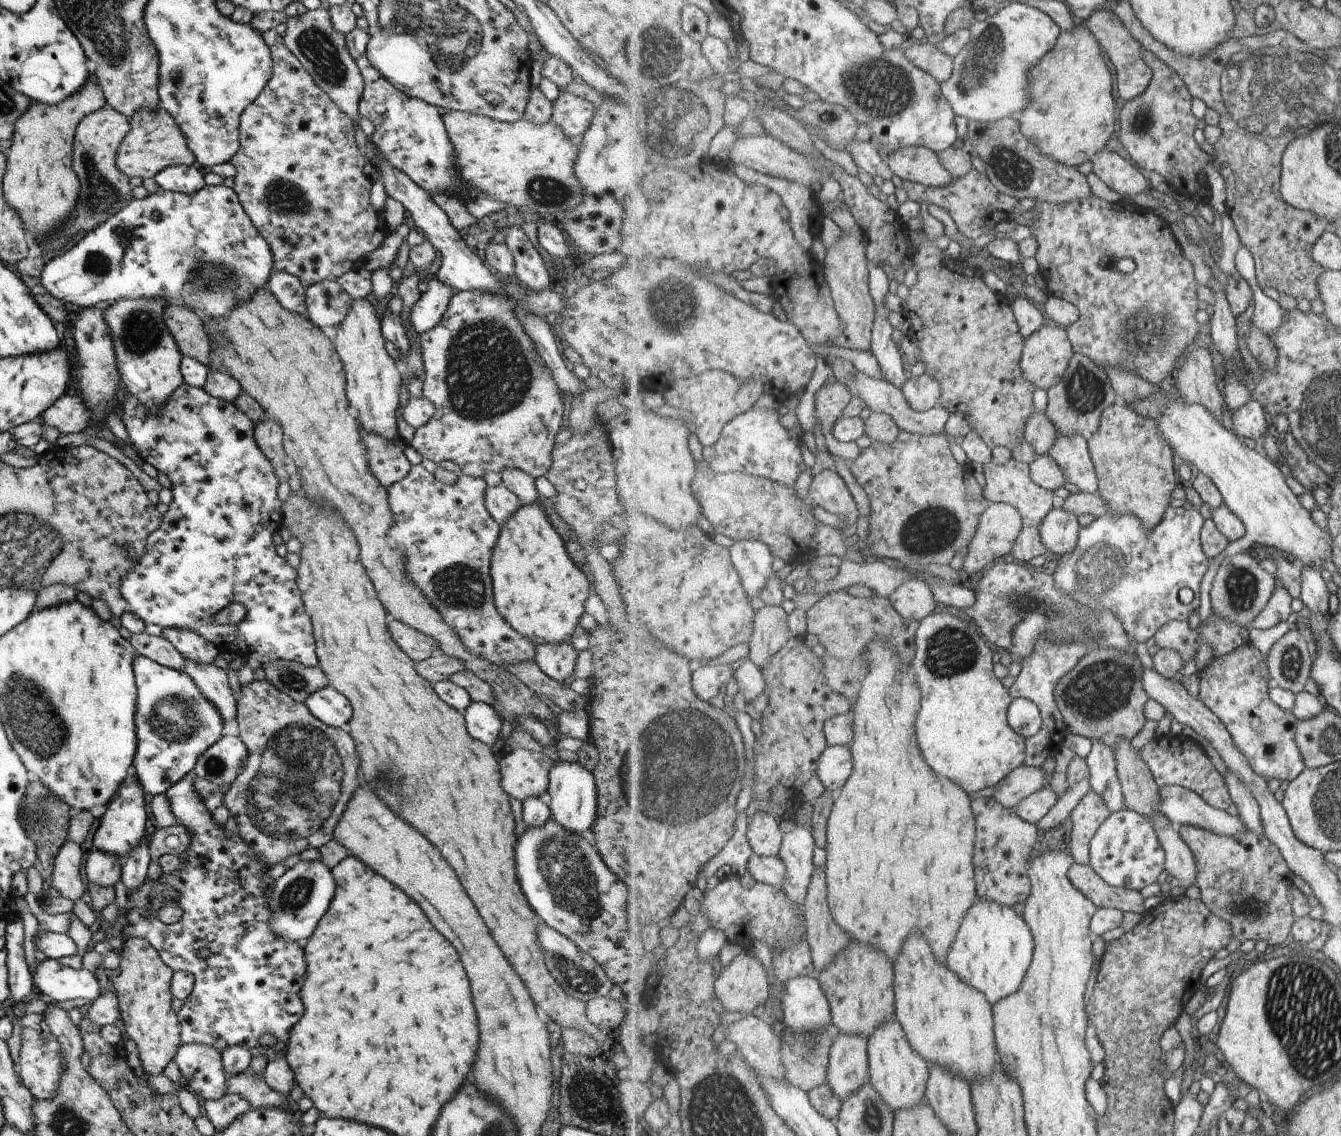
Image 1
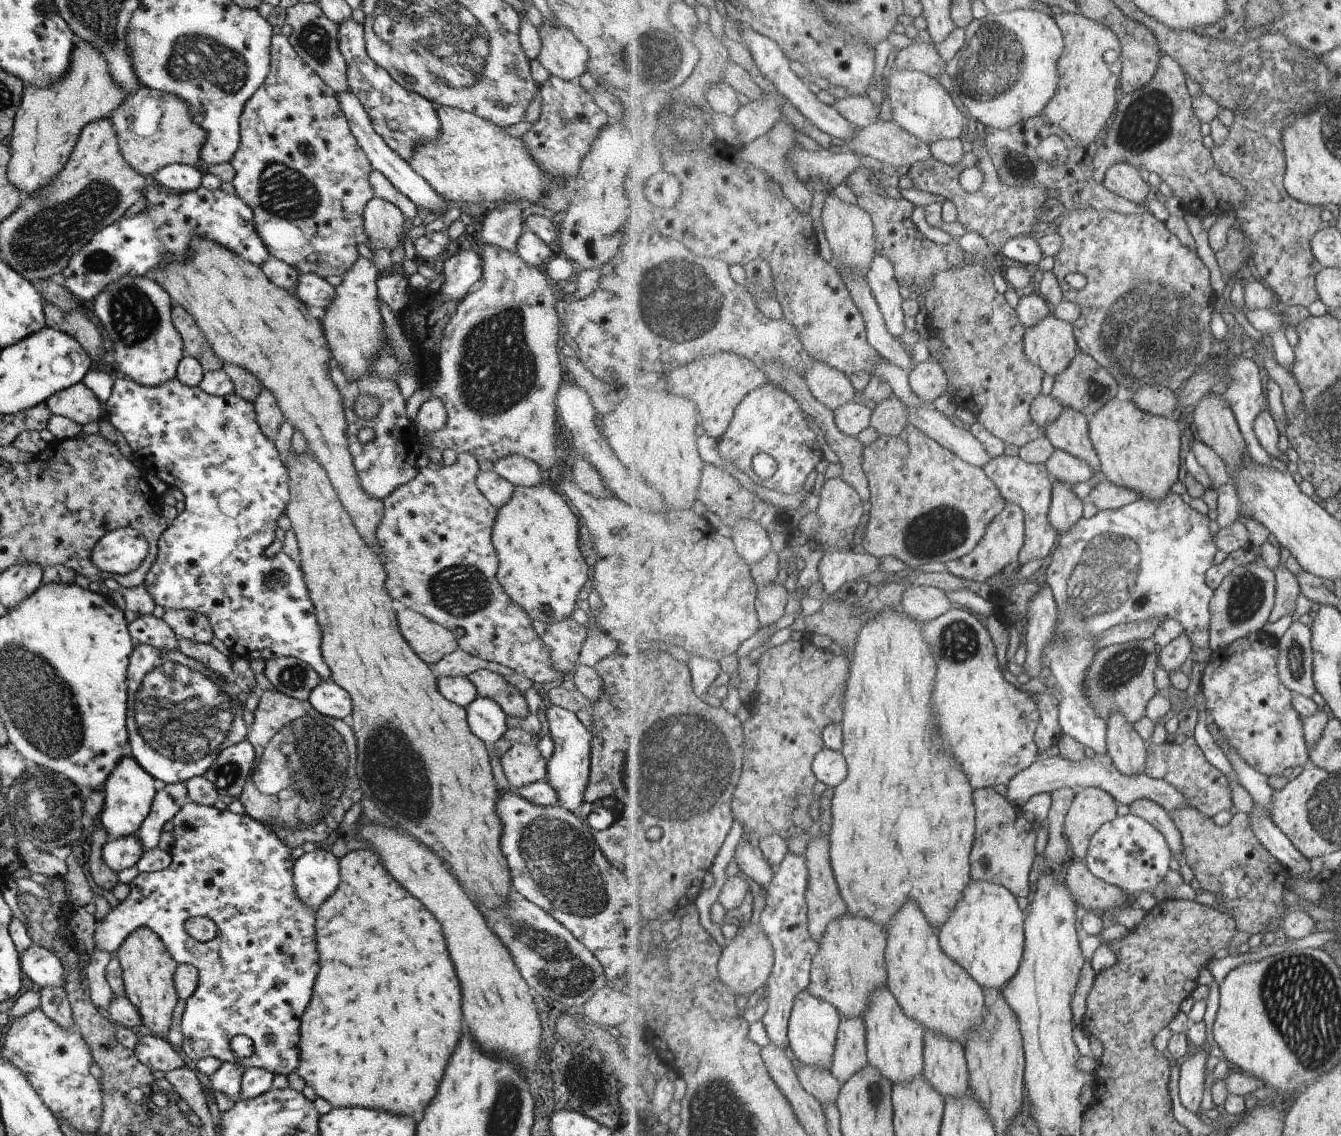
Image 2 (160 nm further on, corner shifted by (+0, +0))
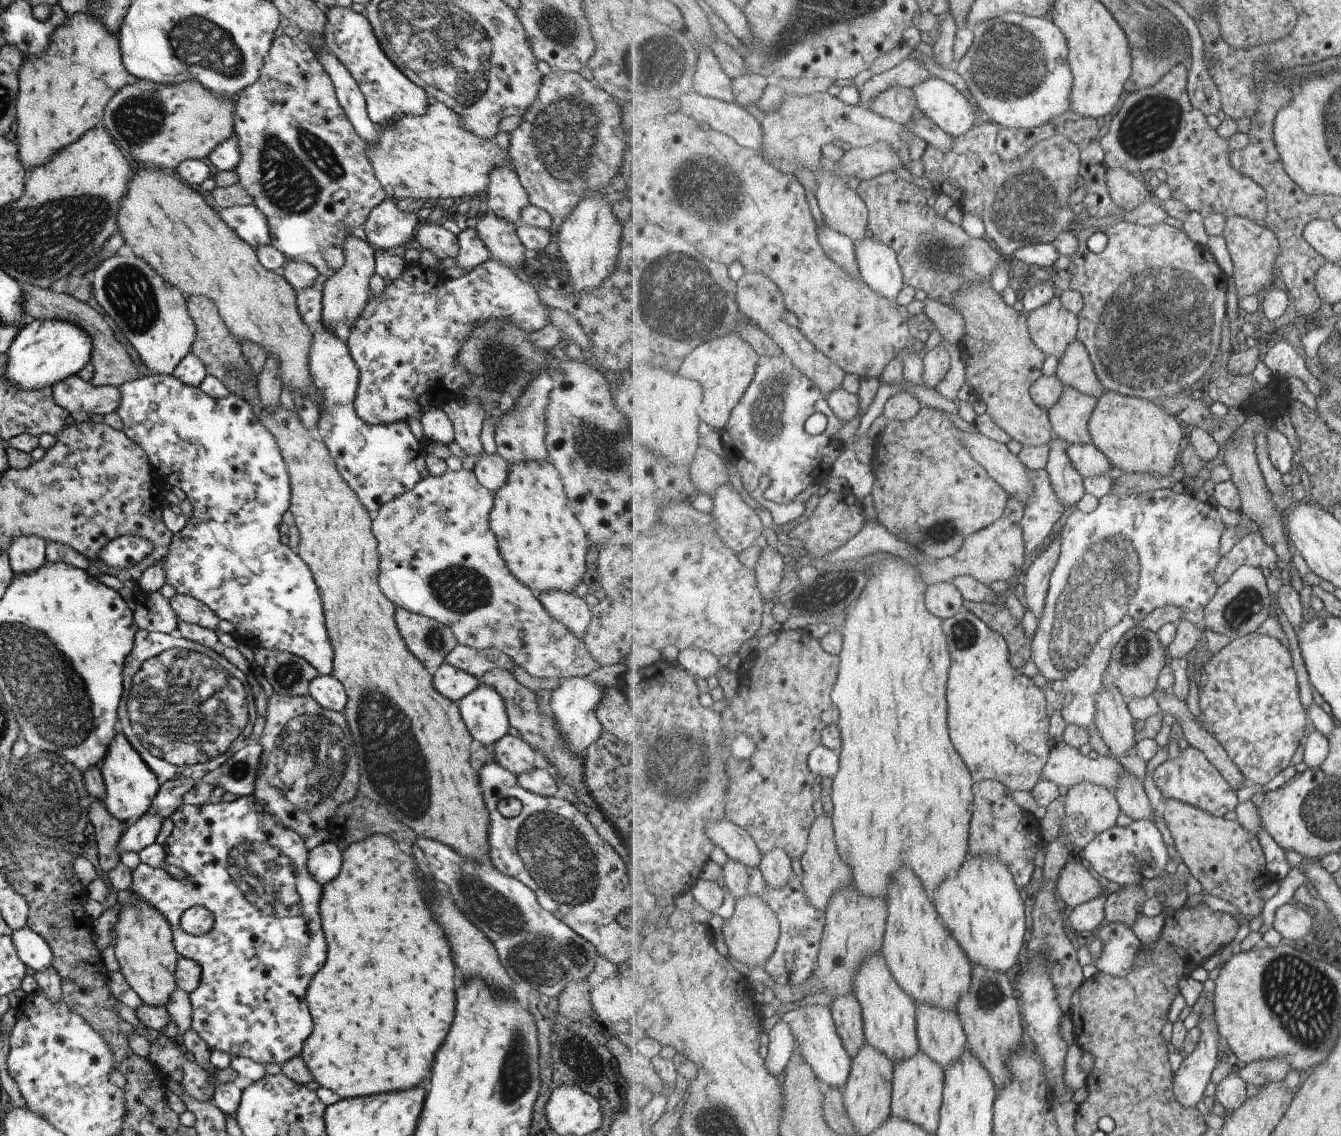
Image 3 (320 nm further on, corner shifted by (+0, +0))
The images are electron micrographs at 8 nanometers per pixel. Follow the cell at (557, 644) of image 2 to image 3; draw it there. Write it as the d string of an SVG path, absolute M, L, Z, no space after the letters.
M549 590L539 592L536 598L541 602L543 610L549 614L549 618L557 620L561 626L567 628L567 632L573 634L573 638L582 640L585 628L589 624L589 607L584 598L578 598L574 593Z

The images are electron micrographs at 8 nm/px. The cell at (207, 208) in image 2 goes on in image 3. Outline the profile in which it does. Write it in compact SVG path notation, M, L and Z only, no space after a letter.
M253 205L227 206L227 208L216 208L215 212L247 246L252 249L257 246L269 245L269 234L265 216Z

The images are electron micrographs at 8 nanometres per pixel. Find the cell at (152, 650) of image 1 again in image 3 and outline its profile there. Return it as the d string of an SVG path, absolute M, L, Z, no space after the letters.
M136 590L135 596L136 606L131 618L137 629L167 635L176 633L179 621L169 608L168 600L165 600L159 591L147 594Z

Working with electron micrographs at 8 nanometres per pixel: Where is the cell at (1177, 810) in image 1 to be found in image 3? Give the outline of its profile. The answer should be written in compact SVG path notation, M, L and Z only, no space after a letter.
M1062 742L1055 745L1040 780L1049 780L1060 789L1064 787L1064 793L1081 782L1100 784L1116 793L1119 774L1123 770L1125 767L1114 758L1088 758L1083 756L1077 747L1067 746Z

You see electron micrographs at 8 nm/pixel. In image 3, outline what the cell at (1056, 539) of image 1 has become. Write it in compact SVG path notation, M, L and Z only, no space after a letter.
M1054 434L1049 444L1051 452L1046 470L1049 472L1053 490L1065 508L1076 510L1077 503L1086 494L1085 479L1073 466L1067 454L1069 444L1065 444L1065 440Z

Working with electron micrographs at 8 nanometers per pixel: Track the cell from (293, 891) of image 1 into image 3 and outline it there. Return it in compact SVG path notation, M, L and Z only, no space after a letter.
M323 841L307 852L305 870L323 888L339 874L342 852L331 841Z

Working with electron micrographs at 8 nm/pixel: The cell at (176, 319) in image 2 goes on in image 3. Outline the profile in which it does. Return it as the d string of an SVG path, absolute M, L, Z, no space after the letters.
M191 294L185 297L185 308L189 312L189 318L193 322L195 328L195 339L191 344L190 353L195 356L198 360L201 360L203 367L205 368L205 373L210 376L215 376L223 382L223 386L229 390L230 394L235 394L239 398L245 398L245 402L251 406L251 412L257 416L257 420L261 422L261 425L273 436L275 440L278 452L285 464L288 480L290 484L290 502L288 510L293 515L293 522L297 530L299 531L299 543L297 544L297 555L301 558L301 561L307 566L310 571L312 580L317 588L317 593L319 594L319 599L322 603L322 612L324 616L324 626L327 628L327 638L333 652L333 676L341 682L341 686L345 686L345 694L347 694L347 704L343 708L345 712L345 720L349 724L349 732L351 732L351 738L353 738L353 748L356 751L356 760L358 766L358 792L361 792L365 798L381 804L387 812L393 812L393 816L403 822L405 826L409 826L415 834L419 836L427 836L427 838L433 838L433 840L441 840L445 842L447 846L453 846L453 850L457 850L457 856L471 856L475 862L485 862L488 858L489 846L488 846L488 820L487 810L485 810L485 804L481 802L481 790L477 786L477 774L471 770L469 762L467 762L467 756L469 756L469 744L471 744L471 736L465 724L461 721L461 716L459 710L457 709L457 704L447 698L441 696L435 691L432 684L432 676L428 674L427 670L419 664L419 660L414 658L407 652L401 636L397 628L395 628L395 622L393 622L394 613L397 608L381 594L379 586L377 586L378 578L378 564L379 564L379 554L377 553L377 542L373 537L370 530L370 519L368 518L368 511L363 507L363 504L357 500L357 496L351 491L351 488L345 484L341 479L341 476L337 473L336 467L334 466L331 456L329 456L329 450L325 447L325 444L320 441L313 430L306 430L301 426L299 418L295 416L295 411L285 410L281 405L274 410L273 413L267 414L259 400L257 400L257 390L256 383L257 378L253 375L249 364L247 364L246 359L241 354L240 344L231 334L229 330L225 328L225 324L221 322L219 314L217 314L217 308L213 306L213 302L209 302L209 298L201 296L201 294Z

